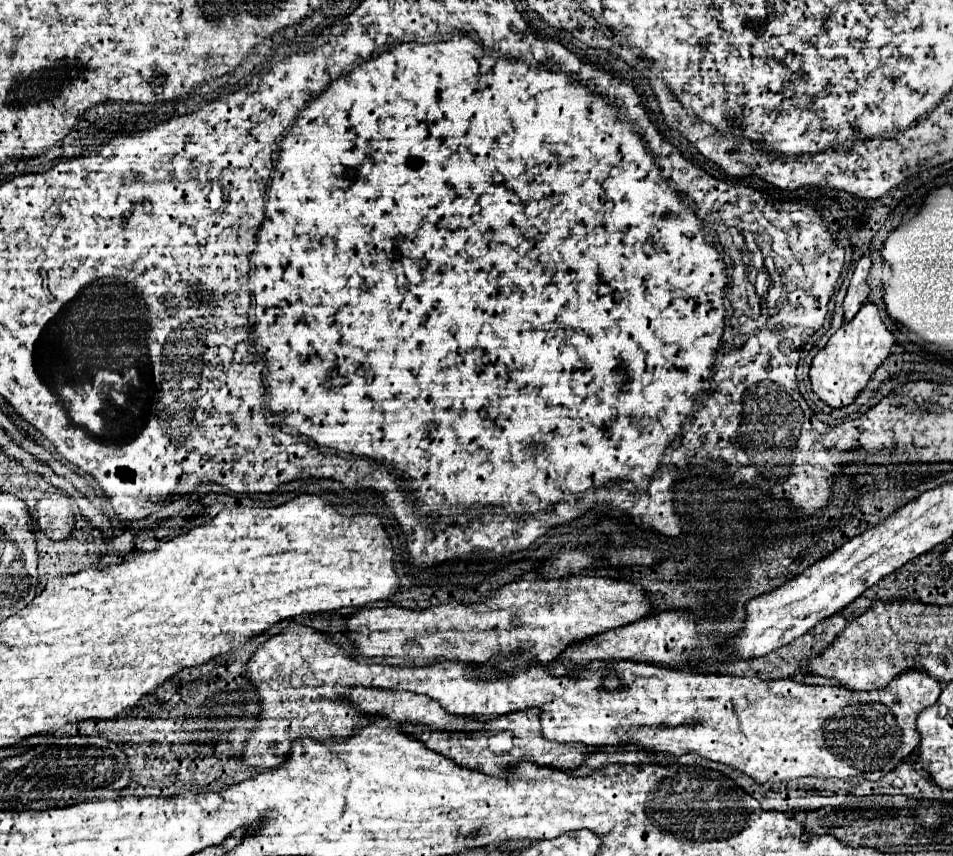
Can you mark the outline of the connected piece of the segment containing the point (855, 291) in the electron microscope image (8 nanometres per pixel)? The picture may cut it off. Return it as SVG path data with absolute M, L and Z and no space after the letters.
M862 256L856 264L854 276L850 280L850 286L848 286L848 292L844 298L844 318L846 320L852 320L858 314L858 310L866 304L866 298L870 294L870 286L866 282L866 276L868 276L870 266L872 266L870 256Z

